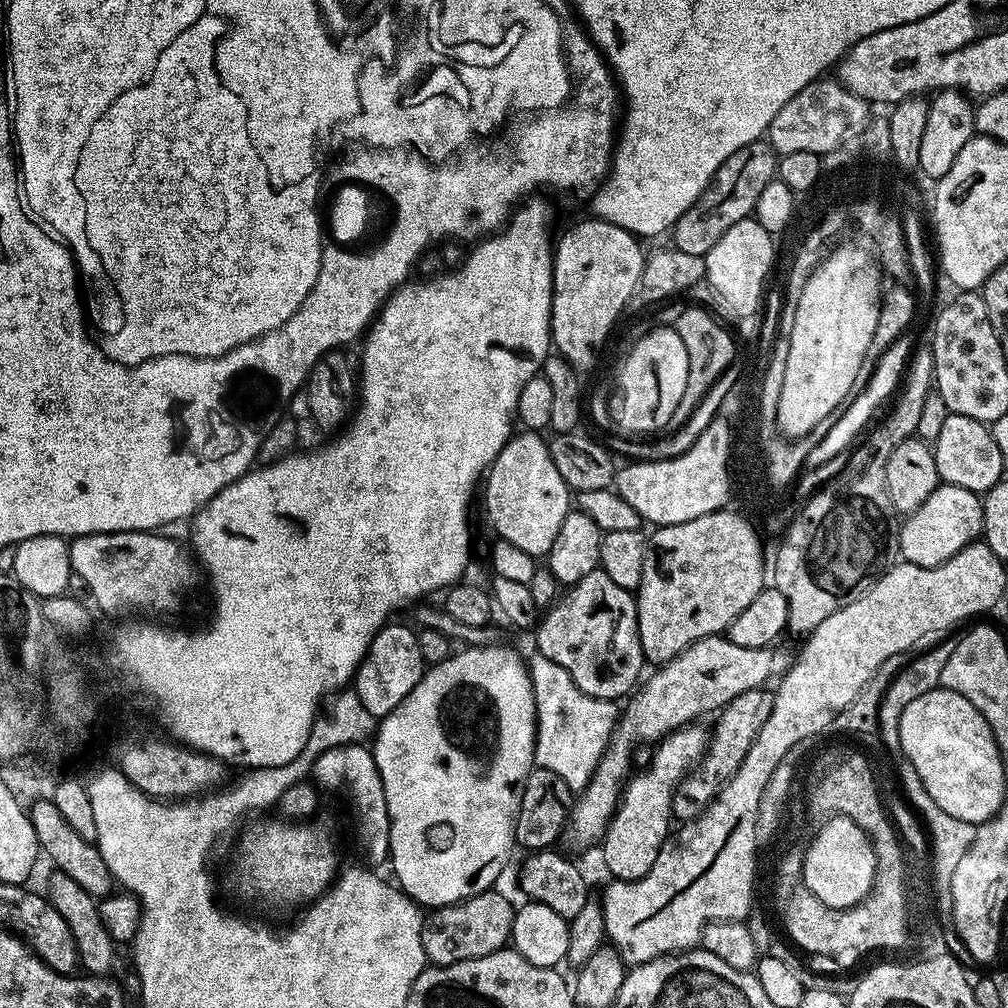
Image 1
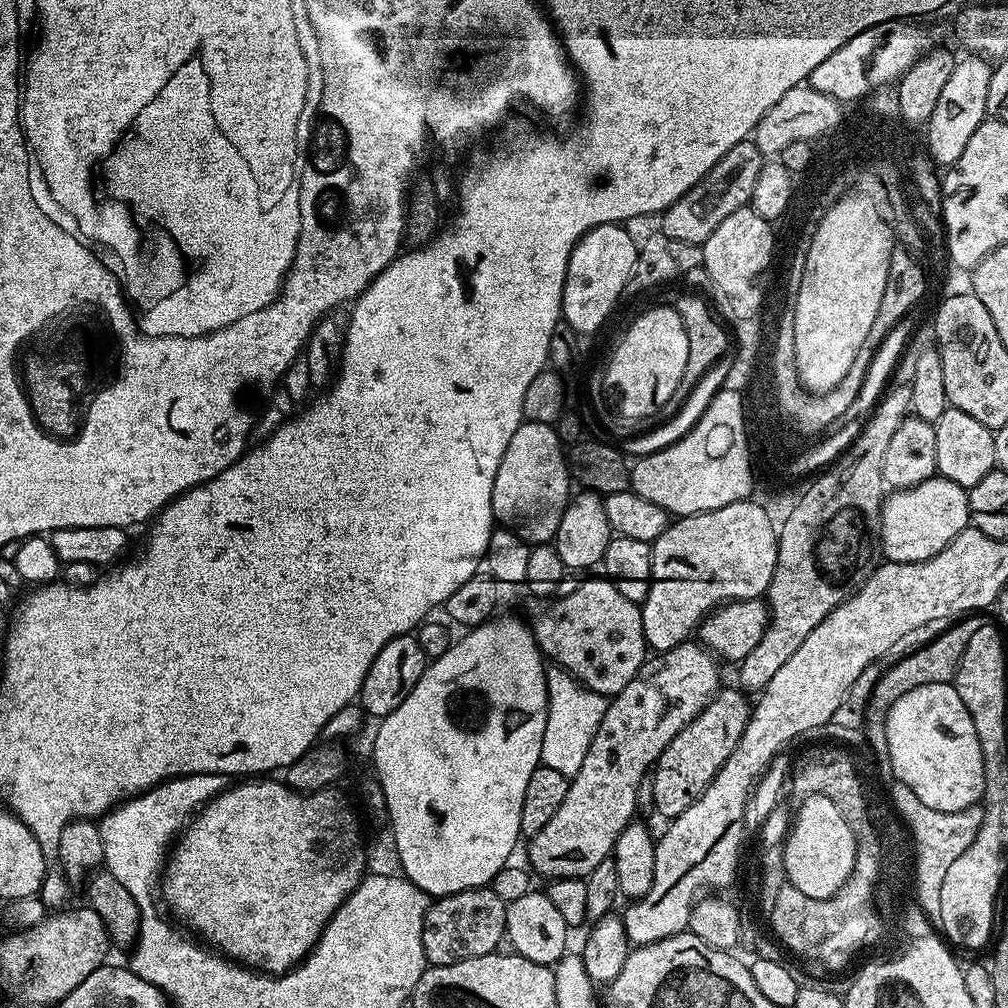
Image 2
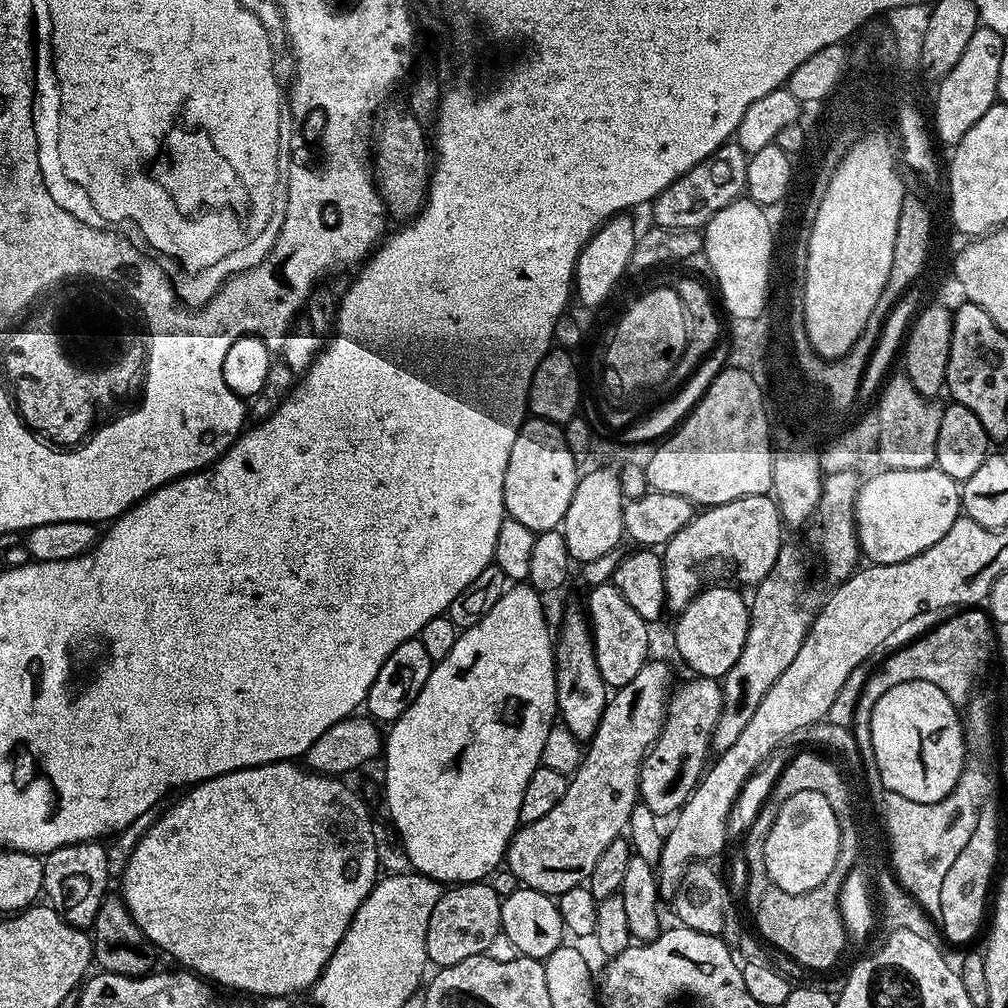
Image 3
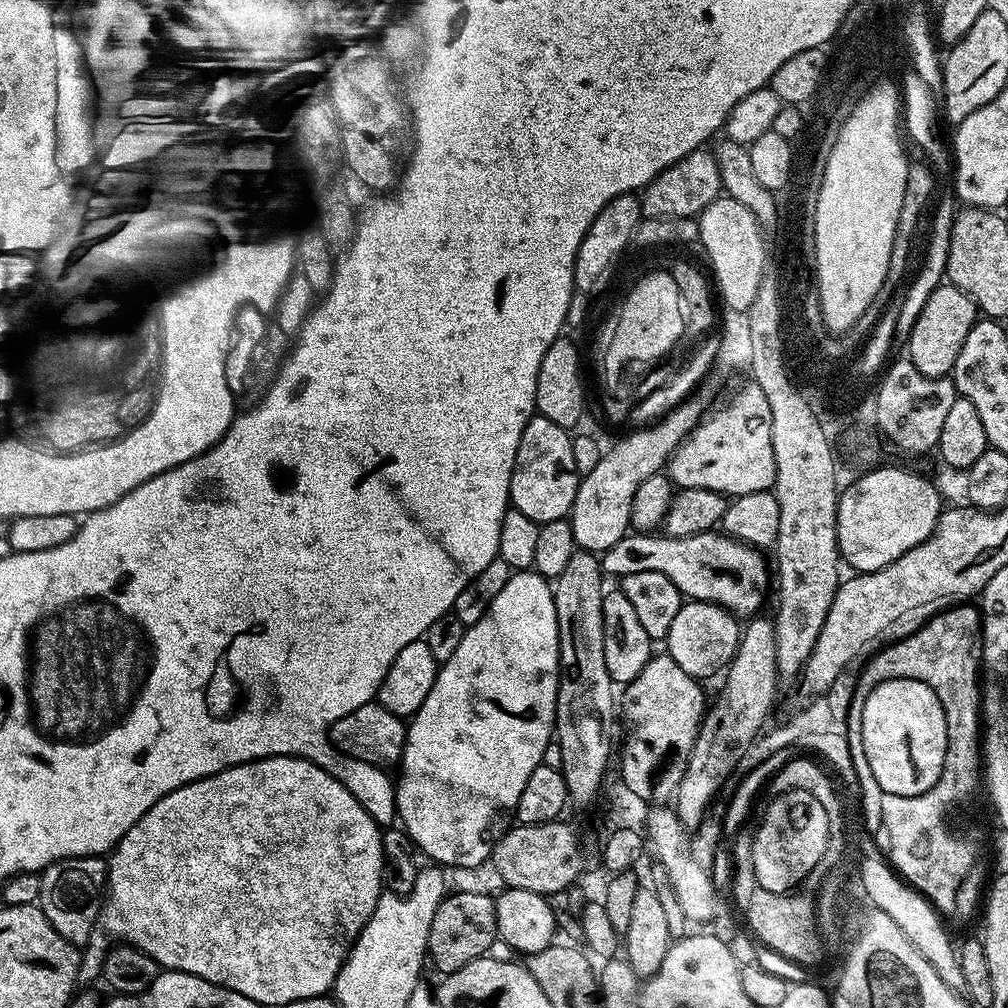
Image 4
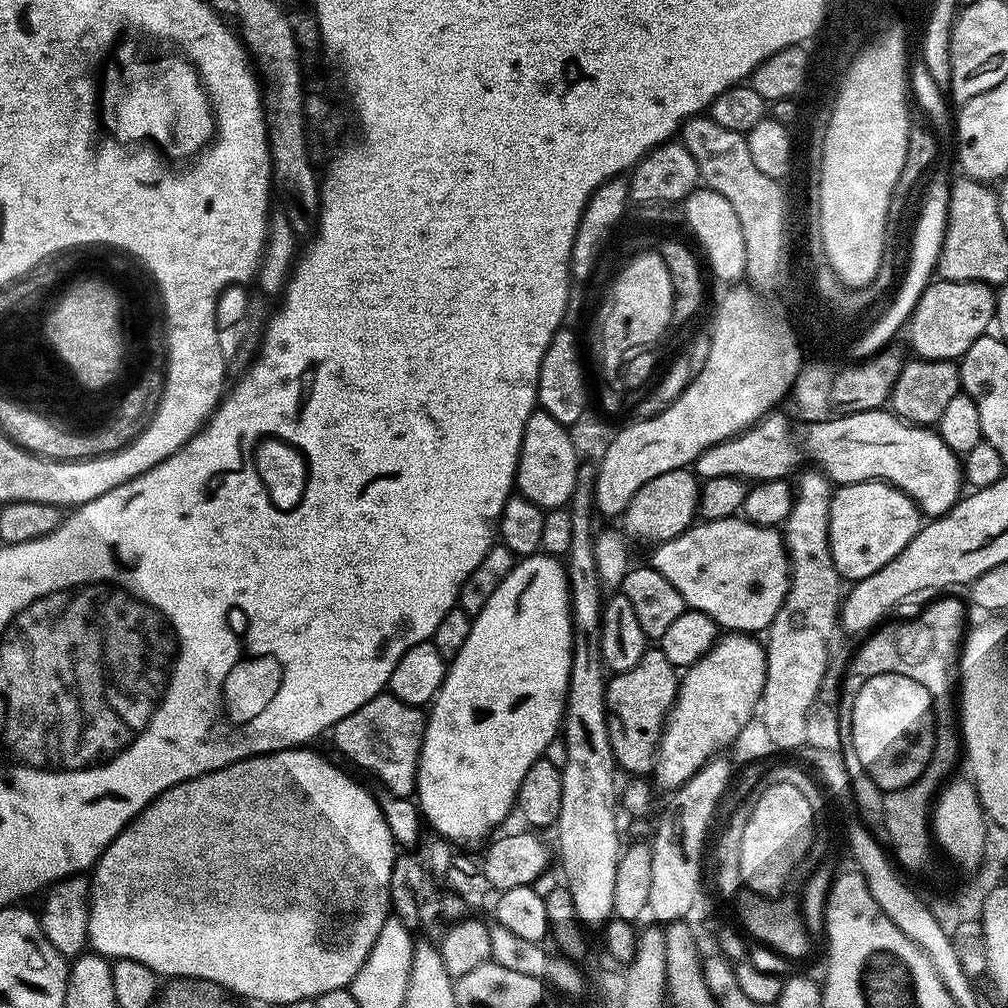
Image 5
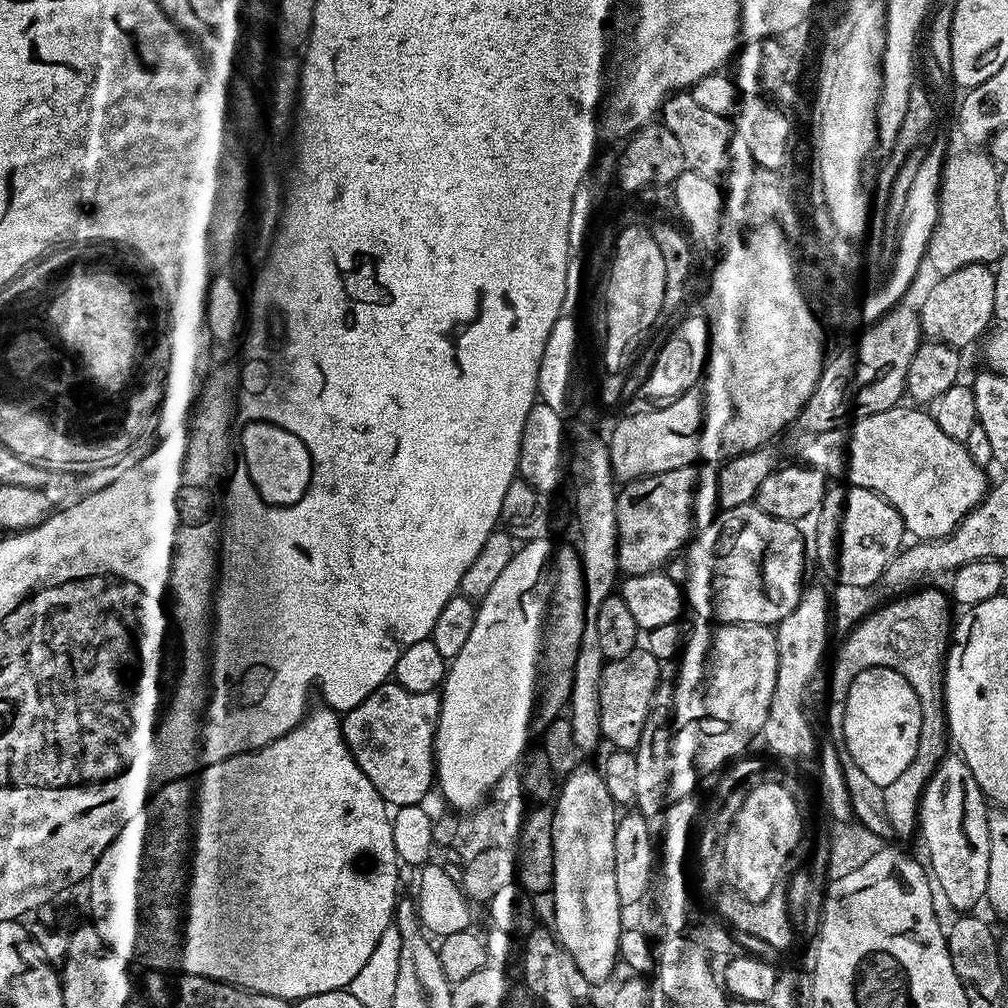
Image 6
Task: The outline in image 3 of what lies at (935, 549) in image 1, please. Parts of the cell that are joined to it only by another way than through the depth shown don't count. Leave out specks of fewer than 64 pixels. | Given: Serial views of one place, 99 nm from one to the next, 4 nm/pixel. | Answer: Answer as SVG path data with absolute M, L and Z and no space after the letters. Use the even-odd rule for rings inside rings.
M935 466L922 470L876 470L869 480L865 479L856 496L856 537L865 561L873 564L906 562L922 550L930 550L950 526L962 514L960 507L960 484L950 474L942 474Z

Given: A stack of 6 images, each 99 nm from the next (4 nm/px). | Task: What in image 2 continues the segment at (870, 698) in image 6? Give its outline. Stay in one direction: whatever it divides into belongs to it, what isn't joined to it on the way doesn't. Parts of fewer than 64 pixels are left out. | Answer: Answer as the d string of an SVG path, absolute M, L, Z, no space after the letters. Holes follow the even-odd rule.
M955 683L946 684L923 684L916 686L916 692L908 690L903 693L904 700L900 699L900 704L896 704L896 708L890 706L892 710L892 720L888 720L888 744L892 744L892 764L896 764L896 772L900 772L900 776L904 776L904 780L908 780L908 784L912 784L912 788L916 788L916 792L920 792L920 800L929 803L936 810L943 812L961 812L967 808L979 805L984 798L984 759L982 758L982 746L978 734L974 730L974 718L970 718L970 710L966 710L966 702L962 702L962 698L958 698L958 690Z

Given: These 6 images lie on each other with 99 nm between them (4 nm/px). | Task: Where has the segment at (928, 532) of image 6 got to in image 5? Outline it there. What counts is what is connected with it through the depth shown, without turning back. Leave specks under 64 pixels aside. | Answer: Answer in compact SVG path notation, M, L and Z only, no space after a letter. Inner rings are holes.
M875 408L865 412L836 414L824 421L814 421L803 429L804 448L812 455L817 469L833 485L857 484L863 480L883 480L902 490L917 504L925 517L944 516L961 499L962 460L957 453L942 442L939 431L928 426L917 426L900 419L895 412L884 408ZM773 410L739 436L732 436L712 448L707 448L696 459L694 471L697 477L709 480L723 476L739 476L745 482L783 480L791 477L791 472L800 460L800 448L796 445L796 436L792 433L787 418L779 416L778 413L779 411Z

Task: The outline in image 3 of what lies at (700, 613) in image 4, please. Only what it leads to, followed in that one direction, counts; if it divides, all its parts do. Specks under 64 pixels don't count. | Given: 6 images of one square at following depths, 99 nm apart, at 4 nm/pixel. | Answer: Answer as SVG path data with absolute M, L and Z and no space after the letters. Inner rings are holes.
M708 588L696 593L692 601L675 617L676 652L684 659L689 673L720 680L738 662L742 646L746 646L746 630L750 630L750 607L746 596L732 588Z

